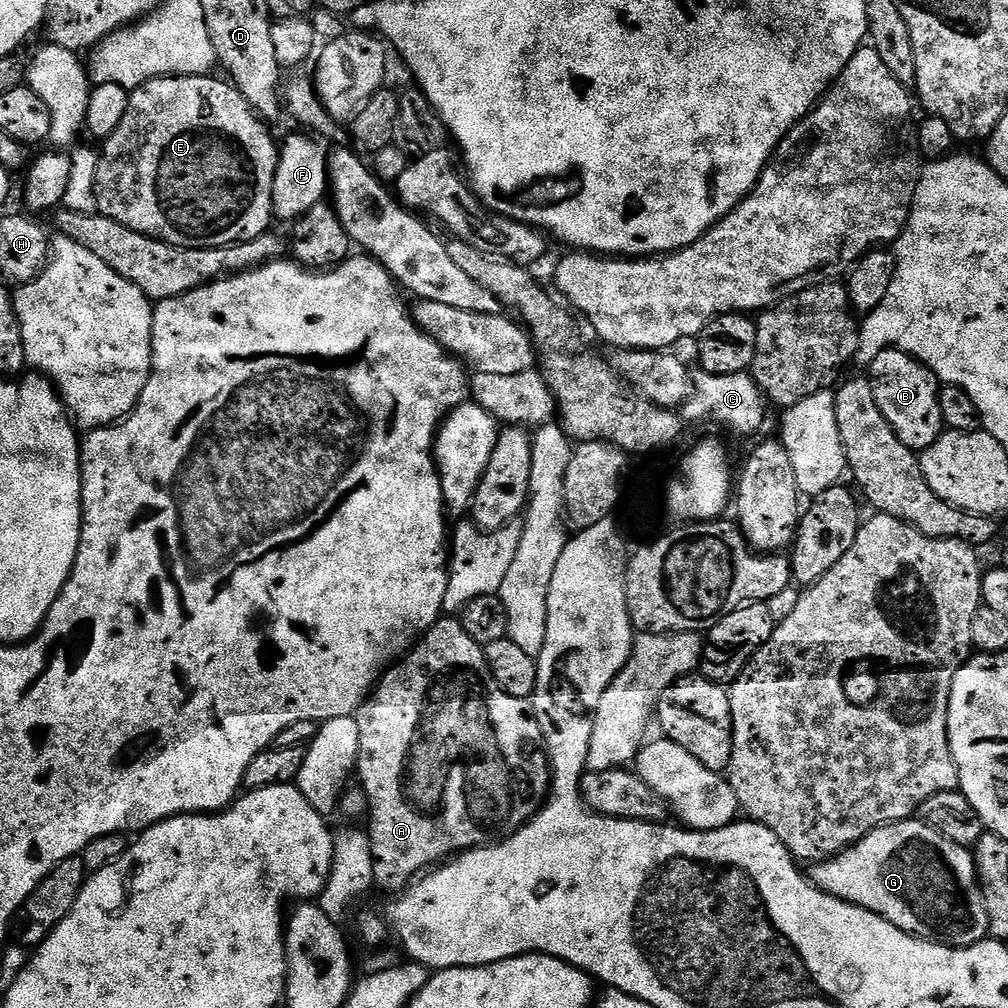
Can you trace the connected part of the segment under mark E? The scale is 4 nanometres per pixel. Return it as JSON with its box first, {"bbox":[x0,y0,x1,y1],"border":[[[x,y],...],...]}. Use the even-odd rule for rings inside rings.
{"bbox":[96,75,280,248],"border":[[[215,75],[202,76],[159,76],[156,80],[148,80],[142,86],[131,89],[126,114],[122,114],[122,122],[103,141],[99,149],[96,176],[96,211],[106,218],[114,218],[114,222],[122,222],[122,226],[130,226],[130,230],[138,230],[138,234],[146,234],[155,240],[161,240],[183,248],[217,248],[227,244],[241,244],[247,240],[258,238],[273,227],[272,191],[276,167],[280,161],[278,140],[271,136],[269,125],[265,124],[251,106],[242,98],[242,94],[227,79],[215,80]]]}

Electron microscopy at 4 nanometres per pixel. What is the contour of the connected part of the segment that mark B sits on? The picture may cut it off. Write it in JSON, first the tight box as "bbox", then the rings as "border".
{"bbox":[866,348,945,454],"border":[[[897,348],[879,352],[874,362],[867,365],[866,376],[872,382],[874,402],[878,402],[878,410],[882,410],[894,434],[898,434],[898,442],[902,442],[902,446],[919,454],[945,431],[940,405],[942,385],[927,366],[919,364],[910,354],[900,352]]]}

